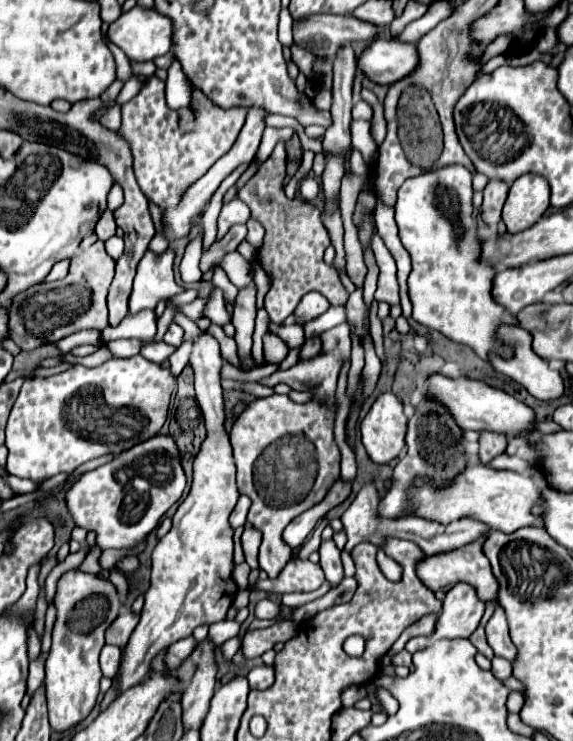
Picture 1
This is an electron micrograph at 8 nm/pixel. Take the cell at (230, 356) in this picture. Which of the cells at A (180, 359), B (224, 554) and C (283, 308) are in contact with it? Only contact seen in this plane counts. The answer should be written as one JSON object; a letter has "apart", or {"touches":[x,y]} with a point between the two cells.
{"A":"apart","B":{"touches":[218,343]},"C":"apart"}

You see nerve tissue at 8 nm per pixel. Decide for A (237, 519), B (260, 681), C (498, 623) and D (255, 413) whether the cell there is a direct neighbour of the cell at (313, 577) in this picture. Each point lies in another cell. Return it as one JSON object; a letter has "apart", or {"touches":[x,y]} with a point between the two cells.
{"A":"apart","B":"apart","C":"apart","D":{"touches":[281,571]}}

